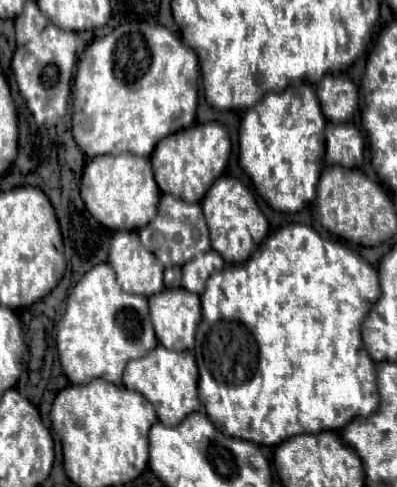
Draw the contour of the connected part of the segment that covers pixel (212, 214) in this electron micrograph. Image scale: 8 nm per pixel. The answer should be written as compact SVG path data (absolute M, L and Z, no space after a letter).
M220 176L220 180L216 180L216 184L212 184L212 188L206 192L202 210L210 228L210 244L216 252L220 252L226 264L242 264L244 260L248 260L252 250L268 234L266 216L260 212L250 188L246 188L238 178Z

